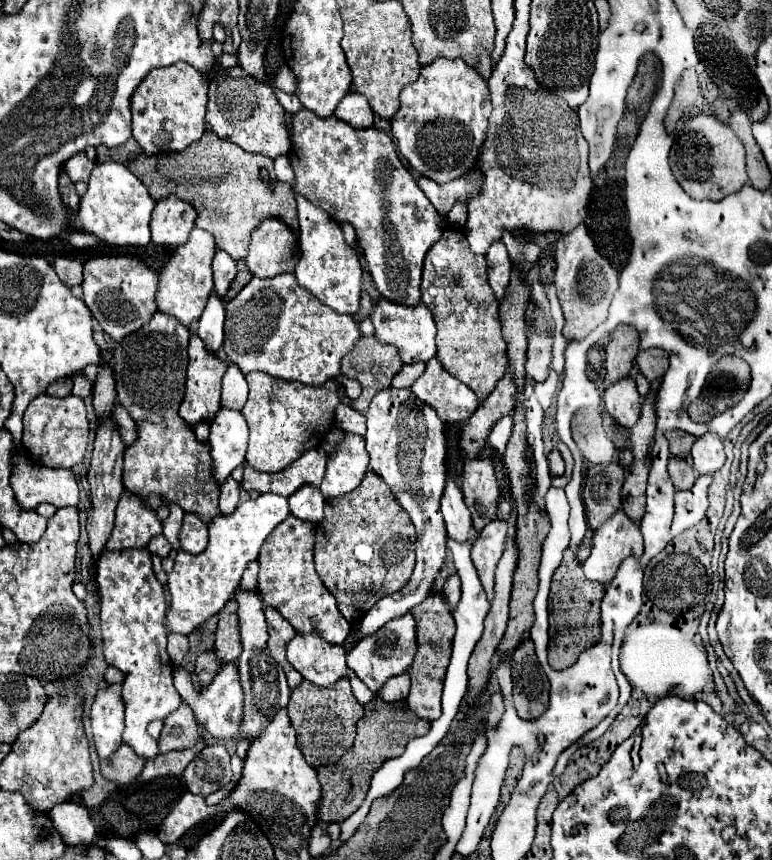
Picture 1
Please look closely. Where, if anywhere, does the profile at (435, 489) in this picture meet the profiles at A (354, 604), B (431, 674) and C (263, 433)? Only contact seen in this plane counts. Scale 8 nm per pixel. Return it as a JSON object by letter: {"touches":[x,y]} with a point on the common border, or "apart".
{"A":{"touches":[414,543]},"B":{"touches":[423,600]},"C":"apart"}

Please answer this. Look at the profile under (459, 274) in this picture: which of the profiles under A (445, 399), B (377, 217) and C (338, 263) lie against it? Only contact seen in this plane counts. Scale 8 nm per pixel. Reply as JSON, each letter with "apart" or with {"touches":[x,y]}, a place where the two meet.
{"A":{"touches":[457,378]},"B":{"touches":[423,261]},"C":"apart"}

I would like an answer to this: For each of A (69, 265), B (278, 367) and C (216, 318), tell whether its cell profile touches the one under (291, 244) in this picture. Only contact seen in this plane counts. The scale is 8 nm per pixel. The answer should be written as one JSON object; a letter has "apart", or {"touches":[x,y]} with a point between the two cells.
{"A":"apart","B":{"touches":[275,276]},"C":"apart"}

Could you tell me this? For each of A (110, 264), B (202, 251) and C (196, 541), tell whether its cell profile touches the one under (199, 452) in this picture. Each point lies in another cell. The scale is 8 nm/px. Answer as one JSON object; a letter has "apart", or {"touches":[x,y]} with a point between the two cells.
{"A":{"touches":[138,329]},"B":{"touches":[173,317]},"C":{"touches":[197,517]}}

